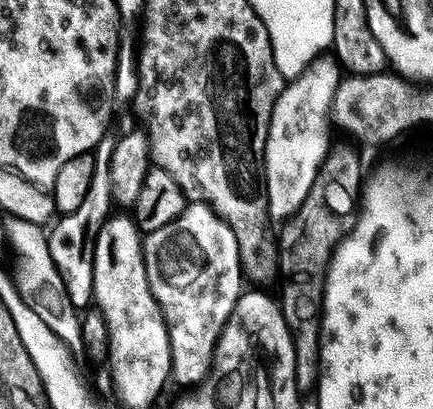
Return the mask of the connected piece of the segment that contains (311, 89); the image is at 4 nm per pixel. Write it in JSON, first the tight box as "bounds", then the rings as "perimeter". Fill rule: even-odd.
{"bounds":[264,54,340,222],"perimeter":[[[323,54],[306,69],[303,76],[289,81],[282,89],[270,119],[270,136],[264,146],[266,214],[271,221],[285,222],[292,214],[296,214],[304,198],[308,198],[308,190],[312,190],[312,182],[316,182],[316,174],[321,170],[322,164],[326,161],[326,153],[331,147],[329,138],[330,128],[332,129],[332,109],[339,79],[340,65],[337,59],[333,55]]]}

